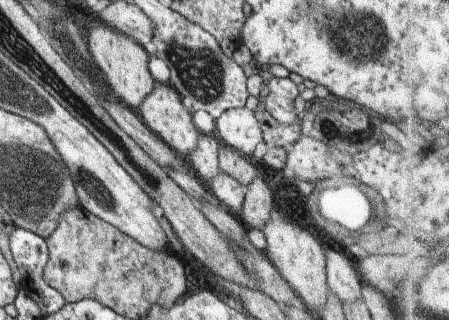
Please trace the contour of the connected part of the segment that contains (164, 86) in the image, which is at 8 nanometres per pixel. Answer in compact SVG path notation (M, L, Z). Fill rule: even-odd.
M155 81L153 91L143 99L138 113L145 125L161 137L175 153L187 159L199 141L200 131L193 123L192 114L181 101L180 94L168 83Z

